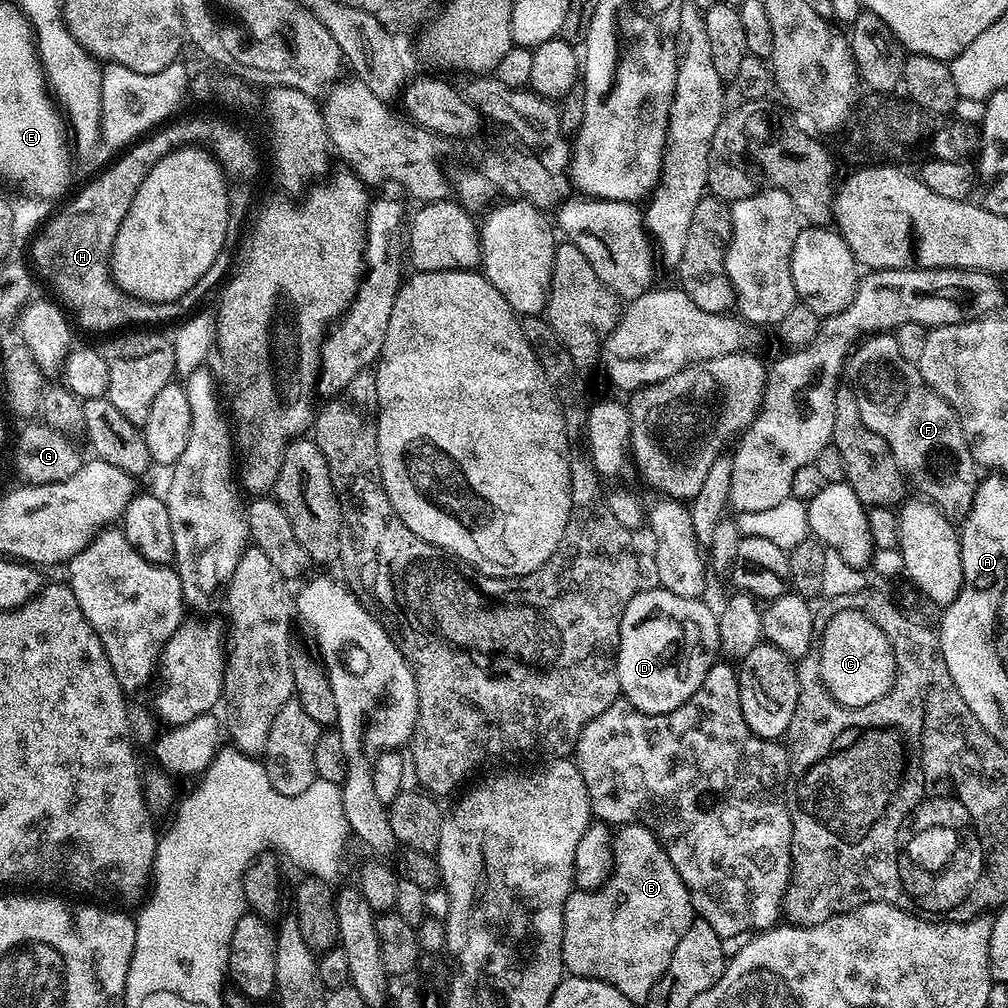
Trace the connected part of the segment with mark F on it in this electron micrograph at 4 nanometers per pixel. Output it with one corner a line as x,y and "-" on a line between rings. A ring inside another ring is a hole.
869,334
859,341
851,349
850,355
846,361
846,380
847,383
854,390
856,395
856,401
858,402
858,414
862,414
862,422
866,422
866,426
870,426
870,430
874,430
874,434
878,434
882,438
886,438
886,446
890,446
890,450
894,454
894,462
898,462
900,471
904,473
905,477
917,488
919,495
925,500
931,500
937,508
943,512
944,517
947,520
953,522
963,521
964,517
967,516
968,510
974,500
974,494
976,493
976,486
978,483
978,465
975,458
972,456
970,446
966,442
966,434
962,430
960,425
960,419
958,414
951,408
945,400
943,400
936,391
930,387
929,384
922,378
919,367
911,364
906,358
902,358
902,350
898,350
898,342
896,341
895,335
892,334

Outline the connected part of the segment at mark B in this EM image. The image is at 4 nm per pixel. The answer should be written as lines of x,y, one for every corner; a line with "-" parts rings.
641,824
617,827
610,847
612,866
607,882
595,890
573,890
566,898
562,958
571,975
606,982
630,1002
644,1006
650,990
670,966
674,946
692,925
692,899
686,882
650,829

